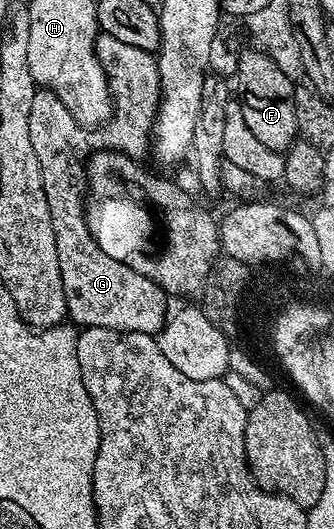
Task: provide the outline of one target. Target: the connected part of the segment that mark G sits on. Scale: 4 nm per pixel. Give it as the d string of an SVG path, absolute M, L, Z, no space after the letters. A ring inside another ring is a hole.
M98 32L95 38L95 55L103 67L103 71L109 80L109 92L113 95L113 116L108 122L96 129L87 129L70 117L63 107L63 103L51 90L38 88L35 99L31 99L31 147L35 147L35 155L39 159L39 171L43 179L45 194L49 200L51 209L51 227L55 227L55 251L62 253L59 259L59 275L63 275L63 295L65 296L66 310L73 309L141 309L141 321L121 321L116 322L115 328L120 333L147 333L150 335L160 334L167 320L165 313L165 300L167 294L161 286L155 284L151 278L144 273L135 271L127 267L121 261L111 259L99 247L99 243L91 235L89 222L87 220L87 200L85 201L86 190L77 189L77 184L82 184L86 176L86 165L89 157L93 153L100 152L101 149L113 149L119 153L134 159L140 158L140 153L144 149L148 150L151 145L151 130L154 128L154 118L157 116L161 105L161 85L160 75L157 70L156 56L148 49L131 47L131 43L123 43L115 39L115 35L107 35ZM61 201L69 205L66 209L59 209ZM69 253L93 253L84 261L81 257L73 257L69 261Z

